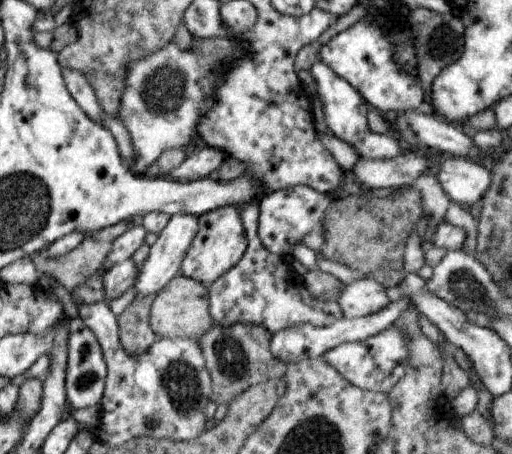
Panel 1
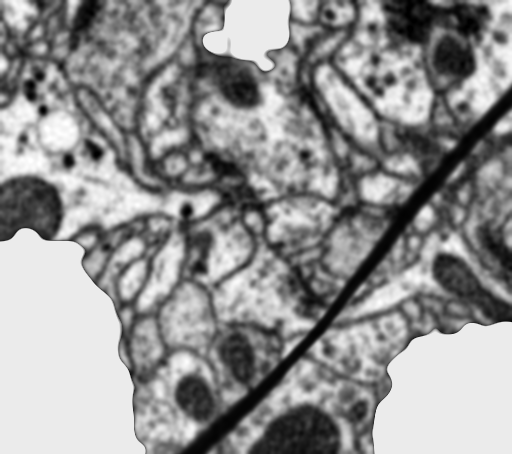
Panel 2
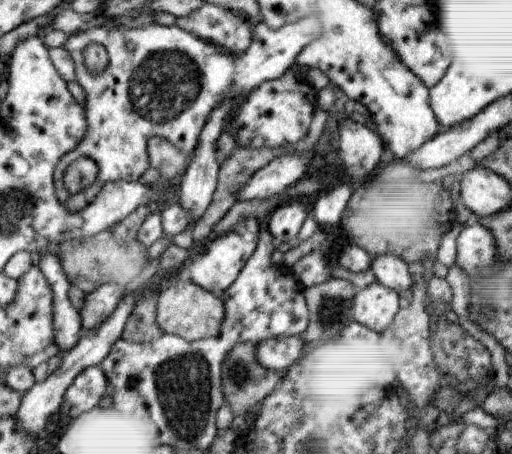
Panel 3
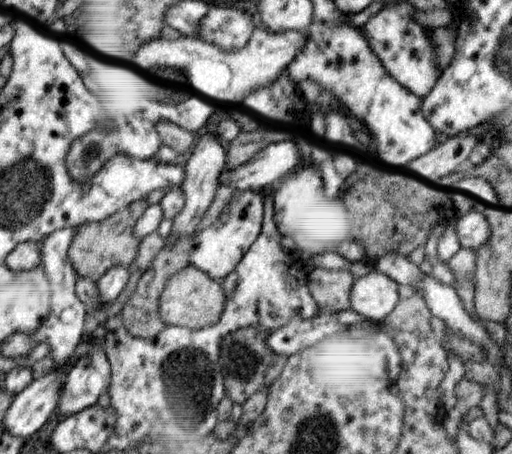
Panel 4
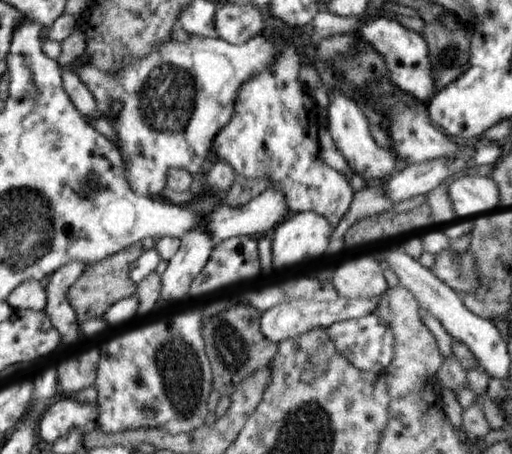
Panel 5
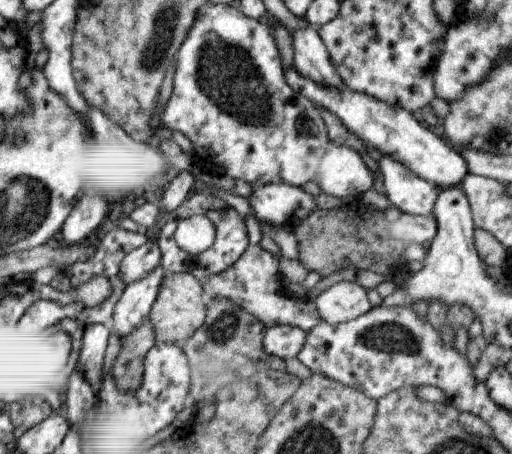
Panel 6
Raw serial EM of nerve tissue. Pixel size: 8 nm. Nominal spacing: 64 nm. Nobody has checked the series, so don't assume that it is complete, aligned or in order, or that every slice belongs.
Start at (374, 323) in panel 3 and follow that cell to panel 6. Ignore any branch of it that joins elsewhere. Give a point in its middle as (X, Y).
(346, 301)

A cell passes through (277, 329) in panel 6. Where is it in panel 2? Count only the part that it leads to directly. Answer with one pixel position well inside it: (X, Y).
(447, 268)

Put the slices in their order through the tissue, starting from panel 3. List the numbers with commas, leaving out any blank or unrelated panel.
3, 4, 5, 1, 2, 6

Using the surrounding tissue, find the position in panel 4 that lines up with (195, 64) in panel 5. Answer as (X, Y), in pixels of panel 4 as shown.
(188, 70)

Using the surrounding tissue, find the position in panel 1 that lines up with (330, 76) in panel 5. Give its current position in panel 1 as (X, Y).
(327, 66)

